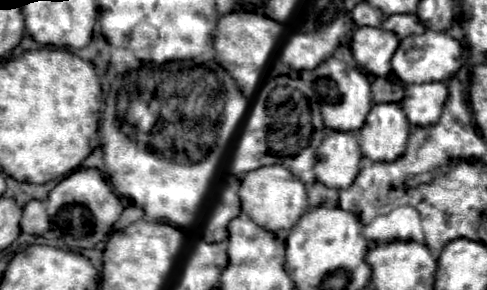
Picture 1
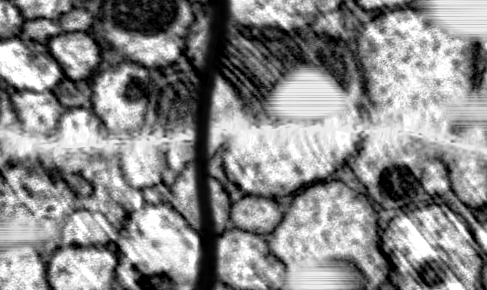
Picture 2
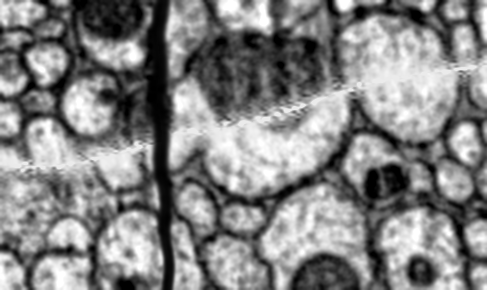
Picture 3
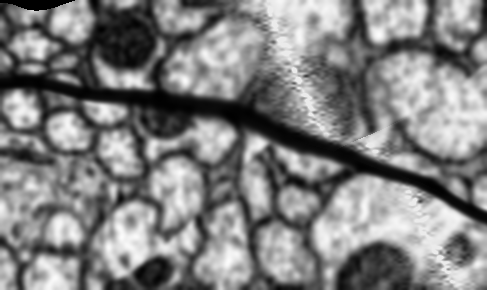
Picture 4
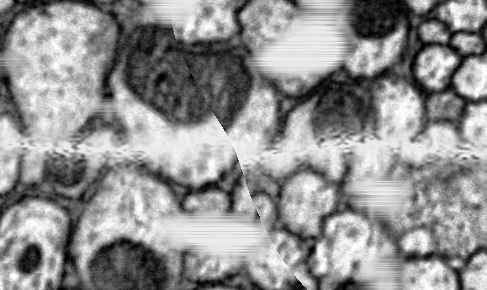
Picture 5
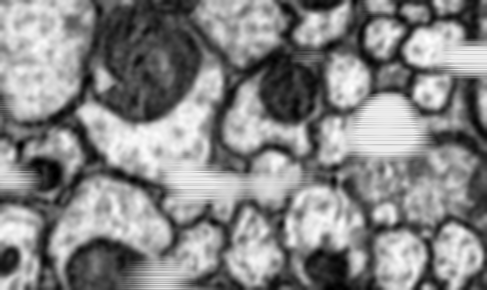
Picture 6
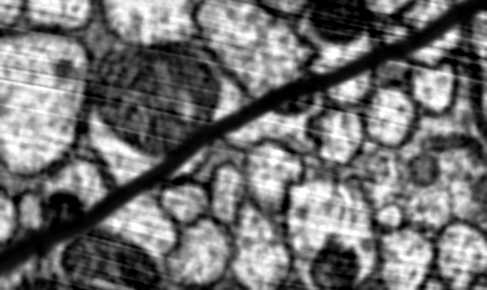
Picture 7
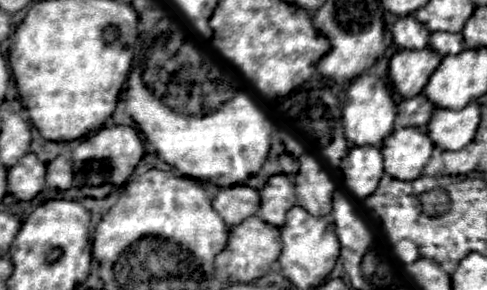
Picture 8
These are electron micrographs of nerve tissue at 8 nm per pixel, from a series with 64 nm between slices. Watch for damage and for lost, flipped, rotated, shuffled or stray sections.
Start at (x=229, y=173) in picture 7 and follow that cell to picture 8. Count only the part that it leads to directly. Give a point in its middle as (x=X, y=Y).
(x=277, y=198)

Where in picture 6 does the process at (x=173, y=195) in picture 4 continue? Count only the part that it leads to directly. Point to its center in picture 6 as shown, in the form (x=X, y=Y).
(x=272, y=174)

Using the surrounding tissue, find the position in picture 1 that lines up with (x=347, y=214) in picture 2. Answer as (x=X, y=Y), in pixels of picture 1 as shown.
(x=134, y=253)

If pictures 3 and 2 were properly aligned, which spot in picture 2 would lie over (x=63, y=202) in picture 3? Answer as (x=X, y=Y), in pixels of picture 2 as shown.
(x=84, y=198)

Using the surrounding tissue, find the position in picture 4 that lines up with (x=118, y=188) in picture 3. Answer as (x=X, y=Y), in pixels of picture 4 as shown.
(x=119, y=176)

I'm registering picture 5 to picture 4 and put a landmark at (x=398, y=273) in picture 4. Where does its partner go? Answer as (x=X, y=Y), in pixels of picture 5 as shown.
(x=102, y=269)

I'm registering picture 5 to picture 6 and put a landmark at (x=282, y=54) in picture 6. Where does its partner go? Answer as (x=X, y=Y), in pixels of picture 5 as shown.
(x=335, y=81)

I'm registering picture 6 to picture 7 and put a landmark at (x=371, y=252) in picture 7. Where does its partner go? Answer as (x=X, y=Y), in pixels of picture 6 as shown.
(x=366, y=251)

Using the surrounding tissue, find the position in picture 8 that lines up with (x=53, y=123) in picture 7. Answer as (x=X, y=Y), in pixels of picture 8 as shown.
(x=92, y=91)

